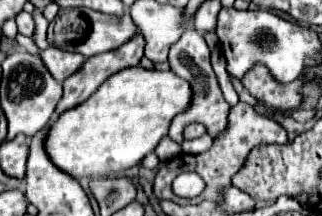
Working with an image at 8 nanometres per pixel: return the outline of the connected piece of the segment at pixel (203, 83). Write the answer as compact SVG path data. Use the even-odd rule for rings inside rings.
M196 29L186 31L182 35L182 39L178 41L178 45L174 45L174 49L170 49L168 63L170 63L170 69L174 73L178 73L186 81L192 81L192 89L194 89L194 105L190 109L186 109L186 113L180 113L180 117L174 117L174 121L170 125L168 137L172 141L176 141L178 145L182 145L182 141L184 141L182 131L190 123L202 123L212 137L218 137L222 131L226 131L230 105L224 101L222 91L220 91L220 85L216 81L216 75L212 71L212 65L210 65L210 49L208 49L204 37Z

